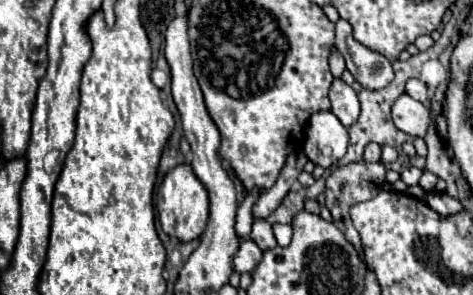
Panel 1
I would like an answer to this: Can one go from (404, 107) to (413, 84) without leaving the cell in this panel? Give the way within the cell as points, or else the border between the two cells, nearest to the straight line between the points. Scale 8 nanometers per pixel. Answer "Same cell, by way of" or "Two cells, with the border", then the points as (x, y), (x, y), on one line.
Two cells, with the border (405, 94), (409, 95), (410, 97), (412, 97), (412, 99), (415, 99), (416, 101), (421, 101), (422, 103), (425, 103), (427, 106), (430, 106)

